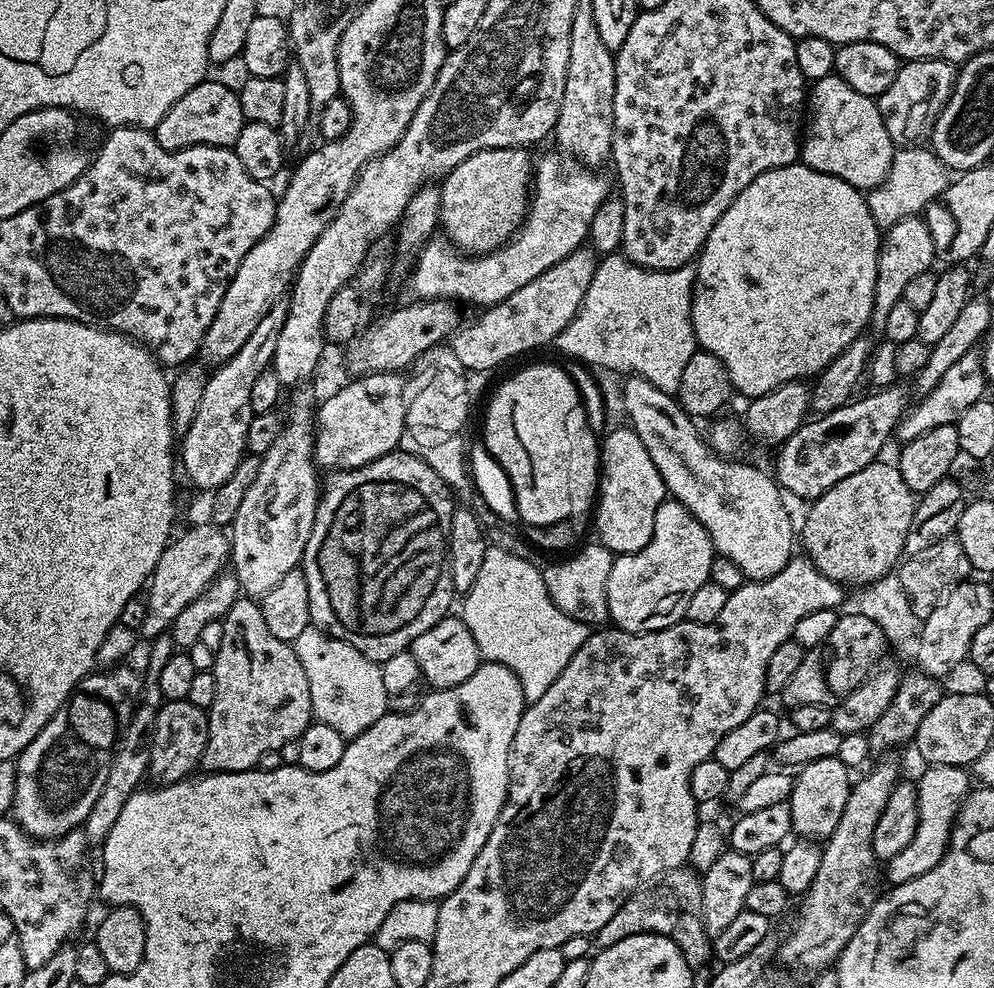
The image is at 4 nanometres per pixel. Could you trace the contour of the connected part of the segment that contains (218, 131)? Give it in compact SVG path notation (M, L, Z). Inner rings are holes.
M206 78L194 86L194 90L186 90L186 94L182 94L182 98L178 98L178 102L166 110L166 118L162 118L162 122L158 122L154 129L156 141L162 150L177 152L203 144L215 148L232 148L238 142L238 134L242 134L242 126L246 121L237 89L227 88L212 79Z

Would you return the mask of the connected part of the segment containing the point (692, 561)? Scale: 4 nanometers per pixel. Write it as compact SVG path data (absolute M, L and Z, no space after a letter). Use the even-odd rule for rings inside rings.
M666 498L654 514L654 534L637 552L617 555L606 582L608 620L623 632L653 632L679 624L690 598L710 578L712 539L686 506Z

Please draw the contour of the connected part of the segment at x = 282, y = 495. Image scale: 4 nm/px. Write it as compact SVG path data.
M296 390L292 396L292 417L284 420L284 429L274 438L274 446L260 456L258 478L250 485L250 490L242 497L242 506L238 506L238 514L234 514L230 525L230 568L238 578L240 591L248 598L262 598L290 570L300 568L306 542L310 538L310 530L314 526L316 506L318 503L318 488L316 492L316 433L314 421L316 419L317 405L312 404L312 396L308 392Z

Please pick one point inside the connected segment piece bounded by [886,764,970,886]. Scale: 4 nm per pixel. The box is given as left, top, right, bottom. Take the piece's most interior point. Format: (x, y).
(941, 790)

